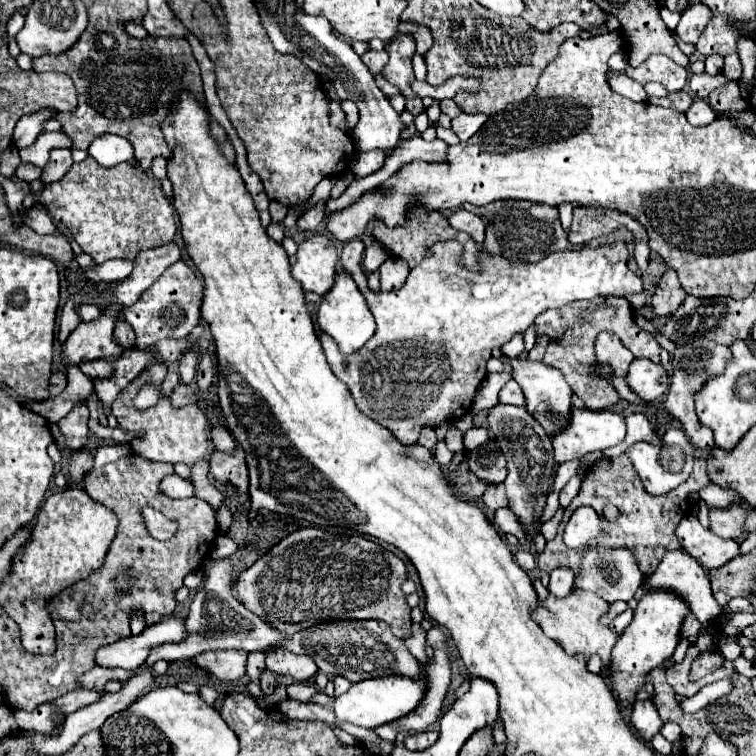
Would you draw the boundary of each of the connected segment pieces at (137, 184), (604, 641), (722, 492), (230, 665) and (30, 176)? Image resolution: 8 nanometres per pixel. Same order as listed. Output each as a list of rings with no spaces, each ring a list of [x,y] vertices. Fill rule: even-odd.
[[[94,157],[74,163],[58,181],[42,189],[40,203],[52,219],[74,235],[76,243],[94,263],[108,259],[132,261],[138,251],[154,249],[170,243],[176,233],[176,215],[162,185],[154,181],[136,161],[126,161],[116,167],[100,167]]]
[[[574,589],[568,597],[560,599],[554,595],[548,595],[544,601],[538,599],[536,609],[532,611],[532,619],[542,627],[542,631],[558,641],[568,655],[584,655],[590,659],[590,655],[600,655],[604,665],[610,665],[610,651],[618,641],[618,635],[610,631],[610,627],[600,625],[600,617],[608,611],[608,603],[602,597],[596,597],[592,591],[580,591]]]
[[[708,485],[700,491],[700,497],[708,503],[708,507],[722,507],[726,509],[730,501],[734,501],[734,493],[730,489],[722,489],[718,485]]]
[[[224,649],[224,651],[206,651],[192,659],[192,663],[222,681],[238,681],[246,673],[246,651]]]
[[[22,163],[22,165],[18,165],[18,169],[16,169],[14,175],[16,175],[18,179],[26,181],[26,183],[32,183],[32,181],[40,179],[42,169],[40,169],[40,167],[34,167],[34,165],[26,165],[26,163]]]

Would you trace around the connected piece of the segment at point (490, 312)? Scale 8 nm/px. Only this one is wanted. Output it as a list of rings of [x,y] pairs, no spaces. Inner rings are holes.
[[[348,241],[342,247],[340,263],[352,275],[360,293],[364,295],[370,313],[374,315],[378,325],[376,333],[360,351],[352,355],[340,353],[336,341],[332,341],[332,337],[328,337],[326,333],[318,333],[318,339],[324,347],[326,359],[334,375],[348,385],[356,407],[376,423],[390,429],[396,435],[396,439],[404,445],[416,443],[424,427],[438,427],[450,417],[452,421],[456,421],[462,415],[466,415],[470,411],[478,385],[486,377],[486,361],[492,357],[492,349],[502,347],[506,341],[512,339],[514,333],[524,333],[540,313],[556,309],[570,301],[596,299],[608,295],[624,297],[630,293],[644,291],[642,279],[626,265],[630,253],[624,241],[616,241],[604,247],[582,247],[576,251],[550,253],[540,263],[518,265],[508,265],[504,257],[490,257],[486,253],[480,253],[480,273],[472,273],[458,263],[464,251],[460,243],[440,241],[432,247],[430,255],[410,271],[406,283],[400,289],[378,293],[370,291],[368,287],[368,277],[362,269],[362,251],[362,241]]]

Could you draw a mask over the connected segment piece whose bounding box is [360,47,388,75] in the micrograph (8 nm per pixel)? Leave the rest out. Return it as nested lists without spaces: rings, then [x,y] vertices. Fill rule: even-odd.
[[[386,47],[382,51],[372,51],[370,49],[360,59],[362,59],[362,63],[366,63],[366,67],[370,69],[370,73],[378,75],[382,71],[382,67],[388,63],[388,51],[386,51]]]

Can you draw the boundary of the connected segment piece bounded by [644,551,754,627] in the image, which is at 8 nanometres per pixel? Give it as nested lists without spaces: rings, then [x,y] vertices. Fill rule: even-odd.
[[[670,551],[670,553],[666,553],[666,557],[658,565],[658,569],[650,577],[646,577],[644,589],[646,591],[650,591],[650,589],[672,589],[672,593],[680,593],[680,597],[684,595],[686,597],[684,601],[688,601],[688,609],[696,615],[696,619],[704,627],[708,627],[714,621],[714,617],[718,617],[720,613],[754,613],[750,601],[744,599],[744,597],[736,597],[736,599],[730,601],[726,610],[720,609],[718,603],[716,603],[716,599],[714,599],[714,595],[712,595],[712,591],[710,591],[708,575],[696,563],[696,559],[692,555],[688,555],[686,551]]]

